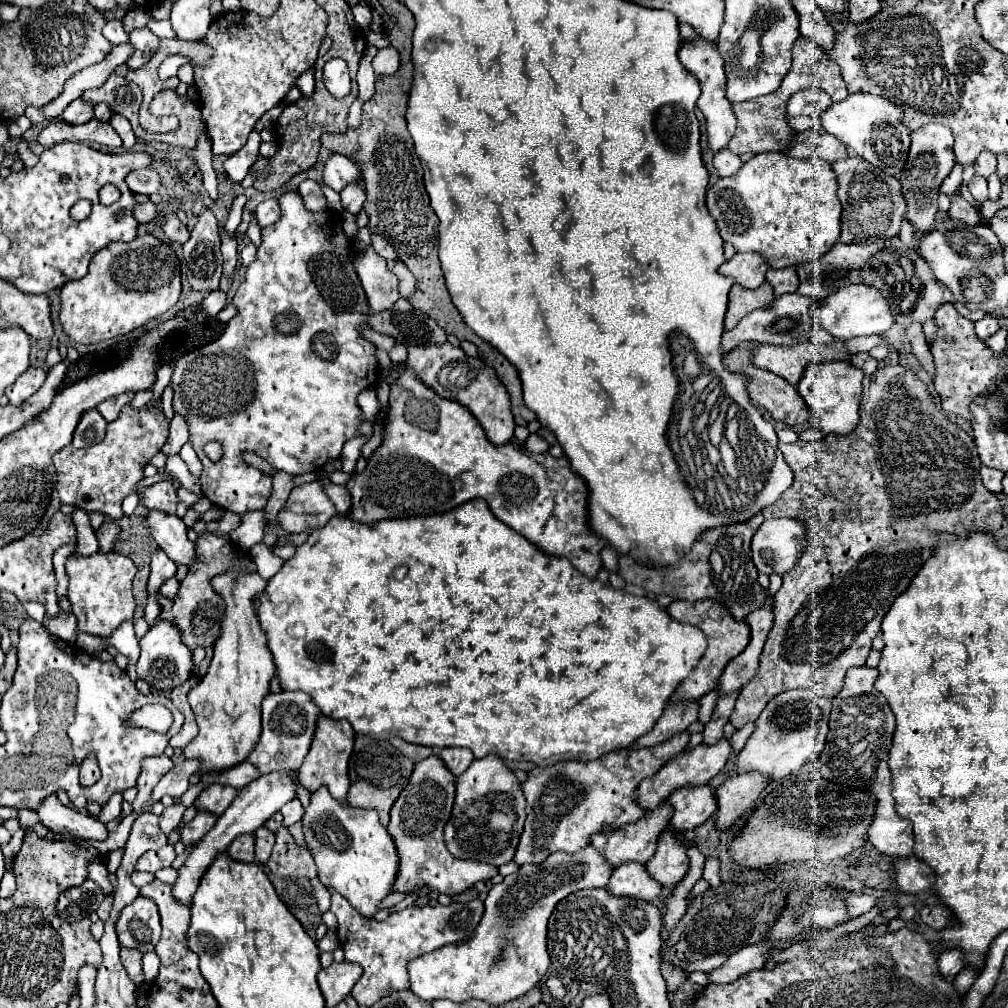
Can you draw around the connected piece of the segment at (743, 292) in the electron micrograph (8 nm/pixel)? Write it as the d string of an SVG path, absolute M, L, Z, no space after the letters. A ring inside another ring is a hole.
M762 283L758 289L744 289L734 285L728 293L728 311L724 317L724 329L734 329L738 321L754 309L766 307L774 301L770 283Z

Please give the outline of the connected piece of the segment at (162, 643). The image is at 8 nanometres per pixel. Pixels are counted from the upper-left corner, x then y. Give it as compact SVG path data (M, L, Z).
M158 617L150 627L150 631L140 639L140 647L142 647L142 655L136 663L136 671L138 677L142 677L154 691L170 691L192 677L194 671L192 651L186 649L186 645L182 643L180 629L174 623Z

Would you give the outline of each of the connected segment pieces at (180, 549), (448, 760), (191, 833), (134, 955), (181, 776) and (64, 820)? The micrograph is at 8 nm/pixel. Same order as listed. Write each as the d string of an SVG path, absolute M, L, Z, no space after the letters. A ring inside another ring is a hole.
M148 513L148 527L156 543L160 545L162 551L168 553L168 557L176 565L190 567L198 553L196 553L196 543L188 539L186 535L186 525L180 517L176 515L166 515L166 513Z
M444 747L440 749L440 759L458 777L474 761L474 755L470 753L470 749L464 749L464 747Z
M196 813L196 817L184 825L182 829L182 843L184 847L190 847L194 843L198 843L216 823L216 817L212 813Z
M122 949L122 965L128 971L128 977L136 983L142 985L144 983L144 973L142 973L142 953L134 951L134 949Z
M192 759L184 761L184 765L174 765L172 771L166 773L166 775L158 781L158 785L154 787L154 795L150 797L146 809L152 811L152 805L158 803L164 795L170 795L170 797L174 797L174 799L182 797L184 791L188 789L188 777L194 773L194 769L198 769L198 765L200 765L200 763L198 763L198 761L192 761Z
M56 795L42 799L42 805L36 809L40 823L44 823L54 833L72 833L88 839L106 839L106 825L92 819L86 813L78 813L70 807L64 807Z

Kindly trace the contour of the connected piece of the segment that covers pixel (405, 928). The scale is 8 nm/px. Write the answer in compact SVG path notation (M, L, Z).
M332 893L330 911L338 917L338 937L346 953L346 961L358 963L364 969L364 975L352 989L352 995L358 1005L370 1007L386 993L406 989L410 985L406 971L410 959L432 953L434 949L450 943L466 941L484 915L484 903L480 899L474 899L468 903L450 903L446 907L408 905L404 911L392 913L386 921L374 921L358 915L356 909L340 893Z

